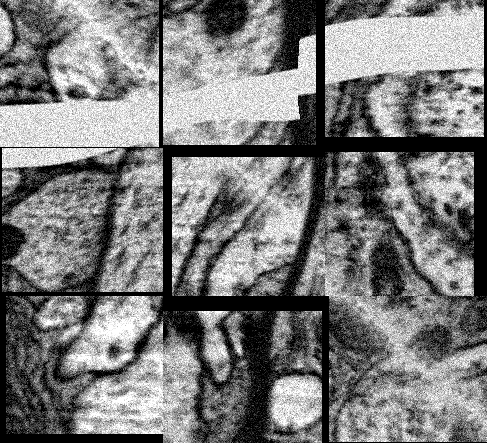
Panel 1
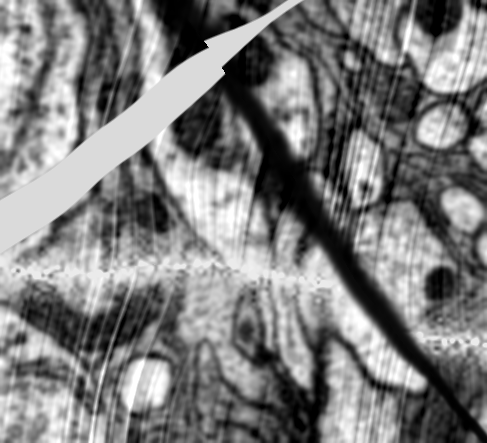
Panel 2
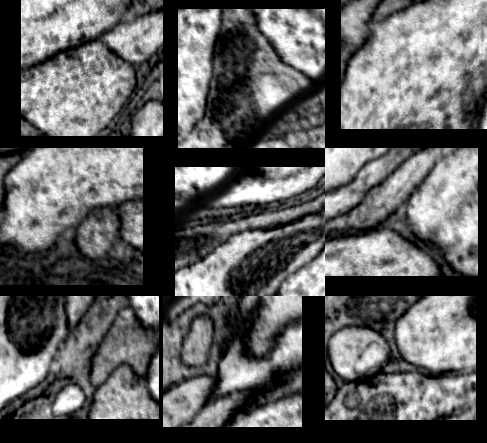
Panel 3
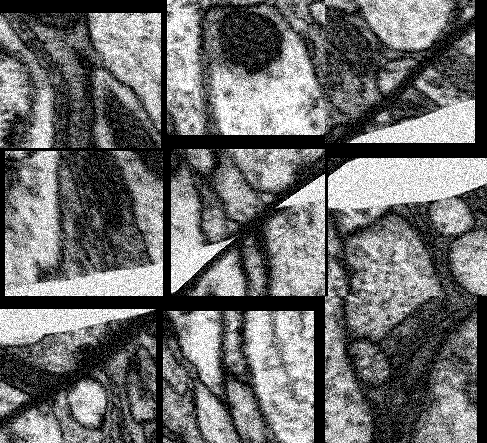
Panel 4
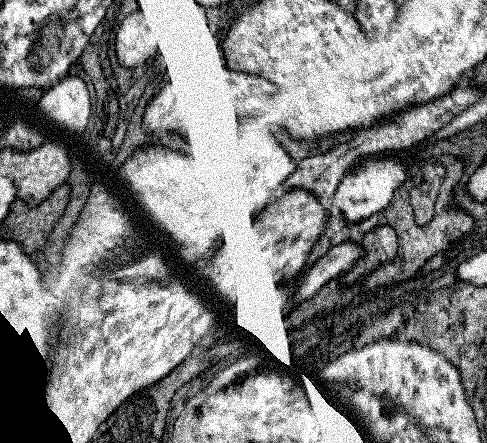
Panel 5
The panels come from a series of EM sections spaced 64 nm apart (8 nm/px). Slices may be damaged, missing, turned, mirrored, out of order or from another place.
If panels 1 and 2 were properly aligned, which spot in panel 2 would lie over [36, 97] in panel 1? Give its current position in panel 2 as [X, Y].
[399, 186]

